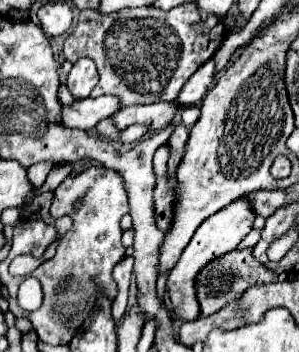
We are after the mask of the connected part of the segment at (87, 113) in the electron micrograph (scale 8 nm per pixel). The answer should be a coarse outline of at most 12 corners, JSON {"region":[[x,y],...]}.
{"region":[[117,96],[83,98],[63,108],[63,124],[91,130],[121,110]]}

